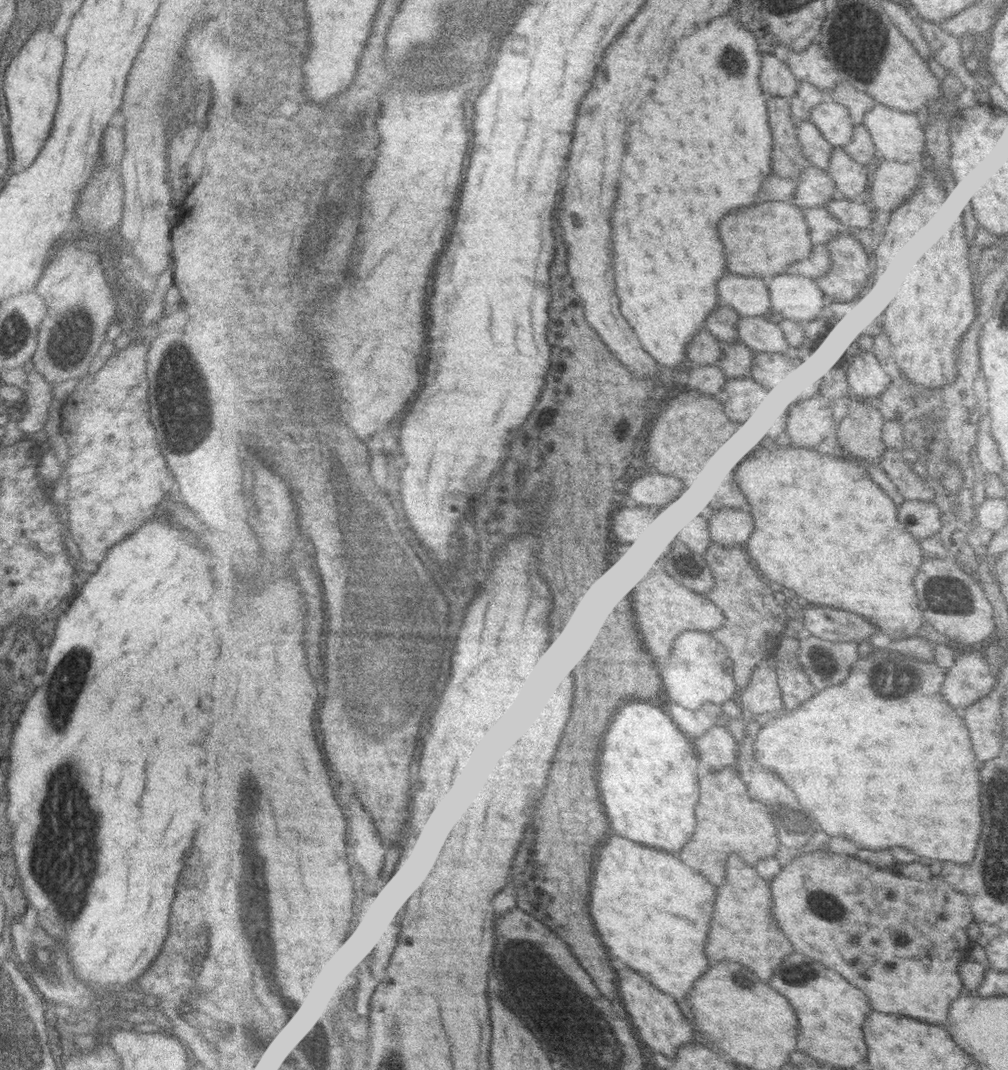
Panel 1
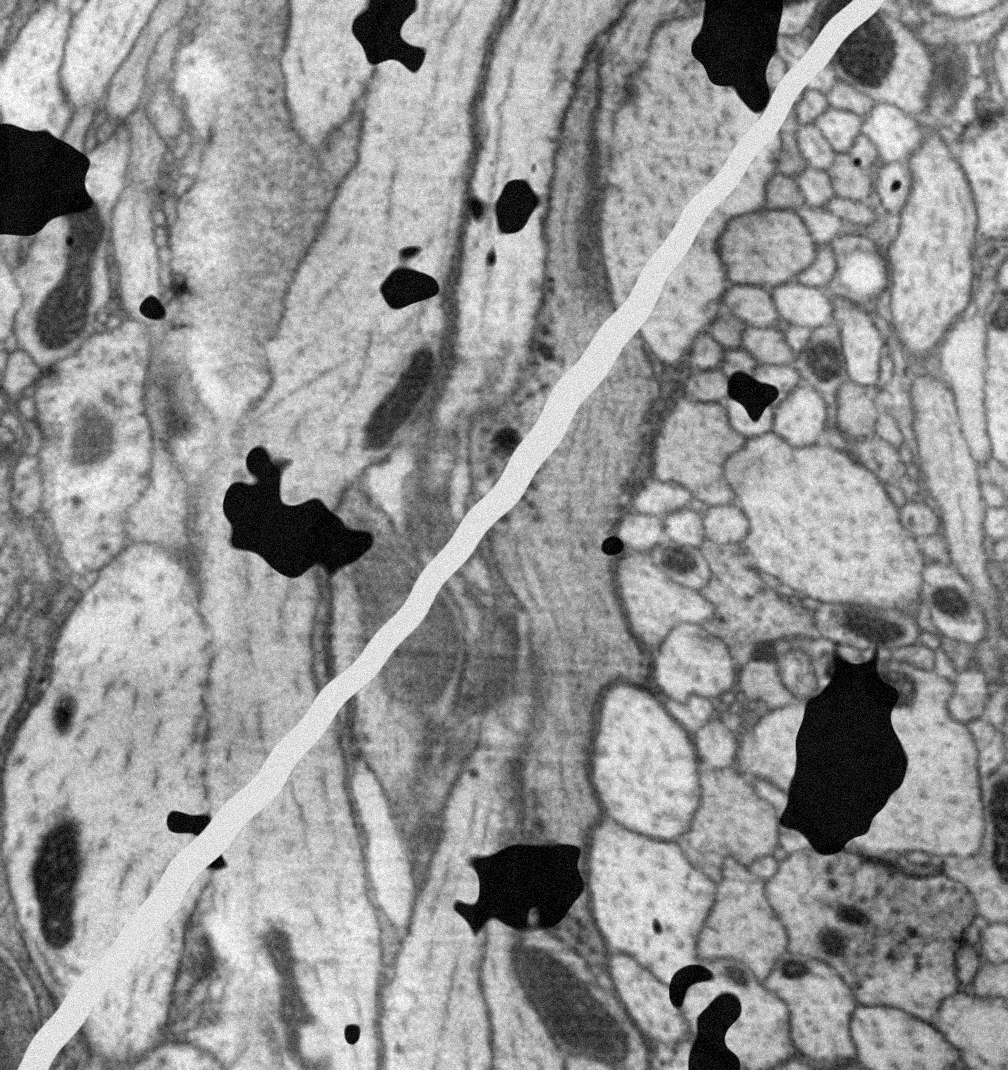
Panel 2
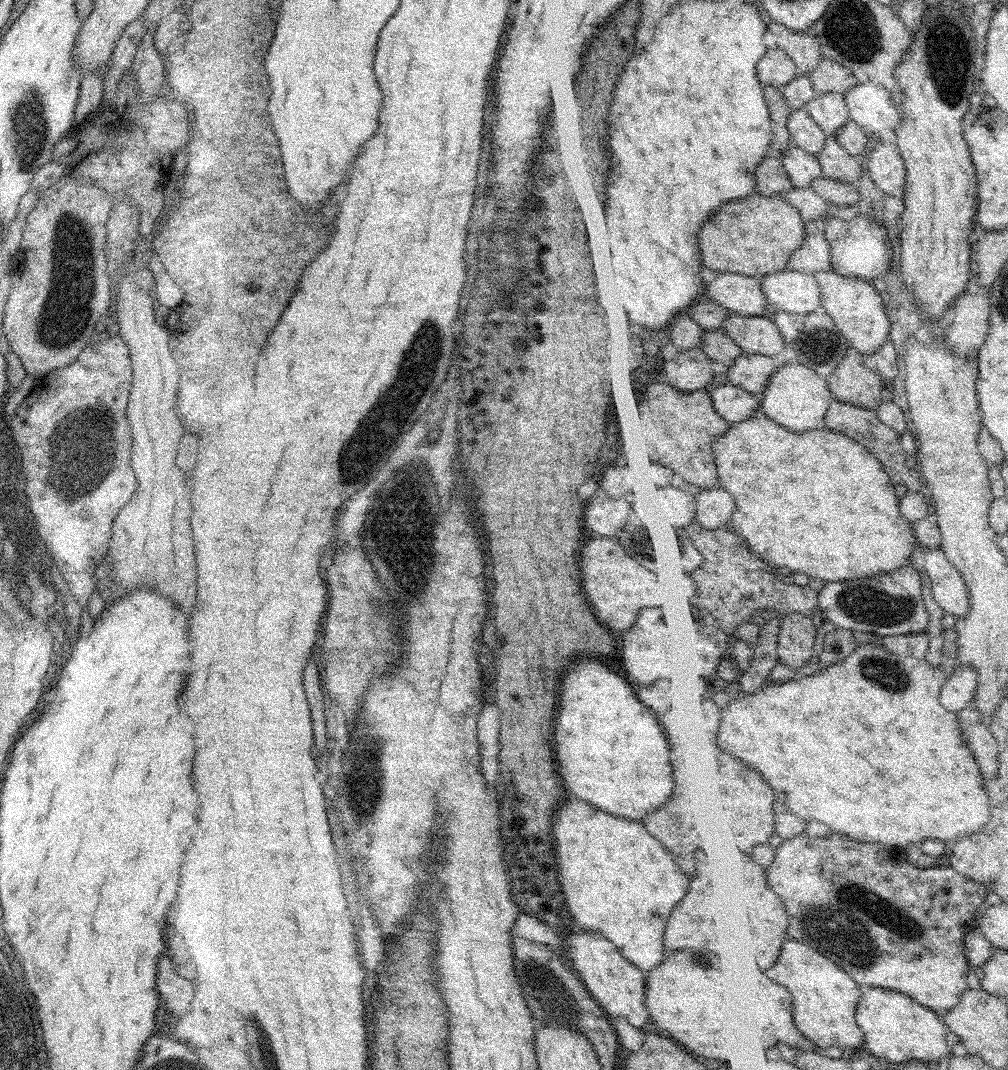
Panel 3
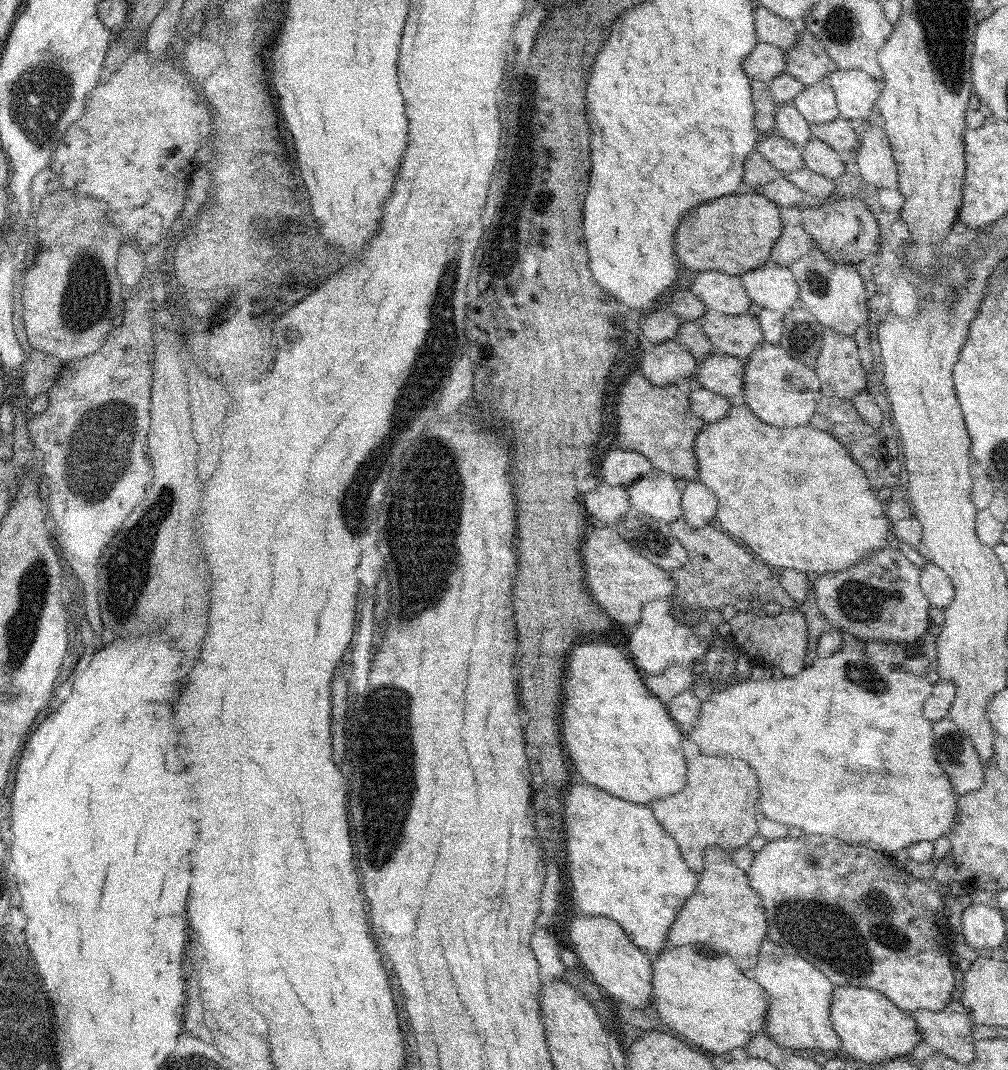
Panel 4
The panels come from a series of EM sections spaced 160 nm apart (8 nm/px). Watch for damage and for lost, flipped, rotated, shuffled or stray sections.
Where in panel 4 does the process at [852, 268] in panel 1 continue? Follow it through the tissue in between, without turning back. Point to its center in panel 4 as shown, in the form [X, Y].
[846, 229]

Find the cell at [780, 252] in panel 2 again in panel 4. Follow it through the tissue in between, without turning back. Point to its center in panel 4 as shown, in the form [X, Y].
[737, 235]

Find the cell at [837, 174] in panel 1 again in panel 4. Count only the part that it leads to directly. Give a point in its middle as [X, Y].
[819, 156]

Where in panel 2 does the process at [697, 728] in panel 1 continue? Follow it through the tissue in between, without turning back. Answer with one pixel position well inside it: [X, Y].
[700, 710]

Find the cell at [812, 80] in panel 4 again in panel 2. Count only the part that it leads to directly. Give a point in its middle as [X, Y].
[845, 97]

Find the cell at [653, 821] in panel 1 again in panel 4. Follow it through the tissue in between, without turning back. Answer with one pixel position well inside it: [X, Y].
[619, 736]

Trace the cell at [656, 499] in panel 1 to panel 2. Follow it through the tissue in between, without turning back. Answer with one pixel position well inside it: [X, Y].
[658, 498]

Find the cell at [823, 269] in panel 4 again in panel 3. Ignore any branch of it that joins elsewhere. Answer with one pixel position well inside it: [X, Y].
[859, 313]

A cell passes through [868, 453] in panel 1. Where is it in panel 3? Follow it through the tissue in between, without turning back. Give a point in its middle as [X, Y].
[854, 383]

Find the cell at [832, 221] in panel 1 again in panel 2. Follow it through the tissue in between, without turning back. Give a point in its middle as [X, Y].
[824, 227]

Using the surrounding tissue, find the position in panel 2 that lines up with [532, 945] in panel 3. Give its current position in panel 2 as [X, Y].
[559, 951]

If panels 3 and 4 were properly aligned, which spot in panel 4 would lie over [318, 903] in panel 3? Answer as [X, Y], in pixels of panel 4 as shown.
[337, 899]

